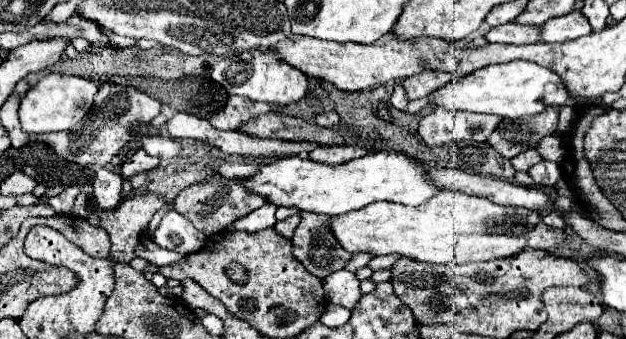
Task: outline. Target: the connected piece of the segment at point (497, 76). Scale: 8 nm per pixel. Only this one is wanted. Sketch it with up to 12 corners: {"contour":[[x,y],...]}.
{"contour":[[488,65],[410,101],[508,119],[570,105],[558,73]]}

